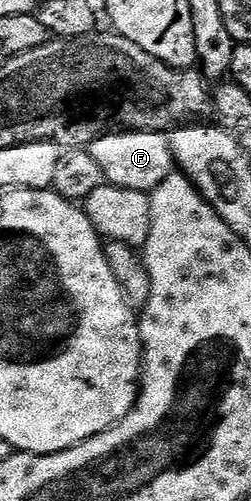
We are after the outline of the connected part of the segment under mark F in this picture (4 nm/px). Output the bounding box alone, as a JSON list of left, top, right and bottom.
[87,130,175,193]

